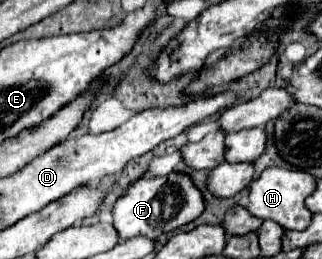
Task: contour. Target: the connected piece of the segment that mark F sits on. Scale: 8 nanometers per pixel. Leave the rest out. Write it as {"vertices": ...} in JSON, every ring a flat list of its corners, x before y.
{"vertices":[[169,173,165,177,135,181,125,191,125,195,121,195,113,205,113,227,119,233,119,241,137,235,157,239,163,233,183,227,185,223,191,223,201,213,203,213,201,191,193,185,193,181,187,175]]}

